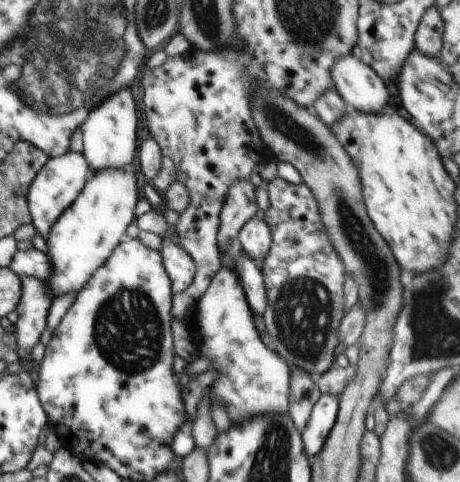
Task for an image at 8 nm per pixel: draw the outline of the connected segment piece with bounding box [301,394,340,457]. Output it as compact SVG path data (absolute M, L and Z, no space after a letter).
M320 395L320 400L312 408L306 428L301 432L306 455L314 457L322 452L322 446L338 420L336 418L338 408L340 408L339 396Z

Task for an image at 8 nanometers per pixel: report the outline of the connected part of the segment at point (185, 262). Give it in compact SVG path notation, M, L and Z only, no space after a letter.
M173 237L170 241L164 241L160 254L173 294L184 292L192 284L196 272L194 259Z

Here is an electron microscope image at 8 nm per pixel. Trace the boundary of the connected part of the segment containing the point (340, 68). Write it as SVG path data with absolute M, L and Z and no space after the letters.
M354 55L342 56L336 60L330 72L334 80L334 89L341 96L343 102L348 106L354 106L358 112L367 112L368 114L378 114L390 109L389 100L392 95L389 94L388 87L384 80L378 76L378 73L370 66L356 58Z

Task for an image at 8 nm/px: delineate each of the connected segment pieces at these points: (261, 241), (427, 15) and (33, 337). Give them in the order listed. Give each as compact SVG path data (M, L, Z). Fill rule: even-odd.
M254 217L244 224L238 235L241 248L254 262L262 264L272 244L272 232L263 218Z
M431 6L424 12L415 36L415 46L422 54L436 58L443 45L444 23L440 11Z
M20 276L22 280L21 299L17 306L18 320L15 323L14 341L19 360L23 364L28 360L33 346L47 327L47 318L52 304L52 292L46 282L32 276Z

